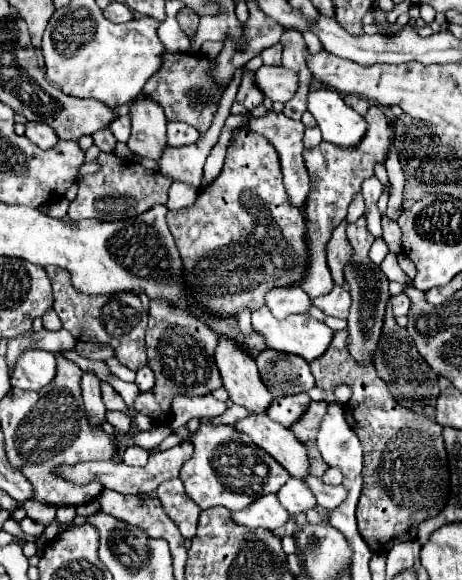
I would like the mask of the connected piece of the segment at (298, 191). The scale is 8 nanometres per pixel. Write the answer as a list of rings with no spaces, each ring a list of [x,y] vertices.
[[[267,111],[263,117],[251,117],[249,119],[251,131],[267,137],[271,141],[271,145],[275,145],[279,157],[281,157],[281,167],[283,167],[283,183],[289,195],[289,203],[301,211],[305,211],[307,205],[307,197],[309,197],[309,189],[311,189],[311,179],[307,175],[307,167],[303,161],[303,131],[305,125],[301,121],[293,121],[289,117],[285,117],[283,113],[275,113],[275,111]]]

